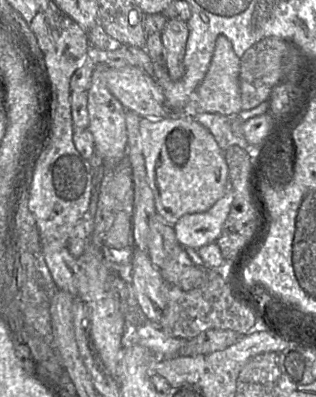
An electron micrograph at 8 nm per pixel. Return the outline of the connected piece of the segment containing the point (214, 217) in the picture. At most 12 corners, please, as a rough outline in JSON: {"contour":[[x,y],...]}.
{"contour":[[230,189],[207,211],[173,225],[177,242],[195,250],[215,243],[230,212]]}

